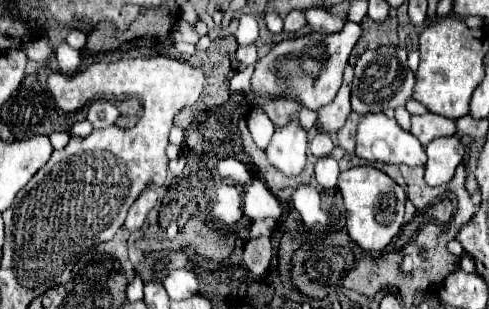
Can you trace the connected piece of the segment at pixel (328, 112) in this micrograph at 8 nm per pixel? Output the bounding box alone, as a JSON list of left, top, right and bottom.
[317,66,353,132]

